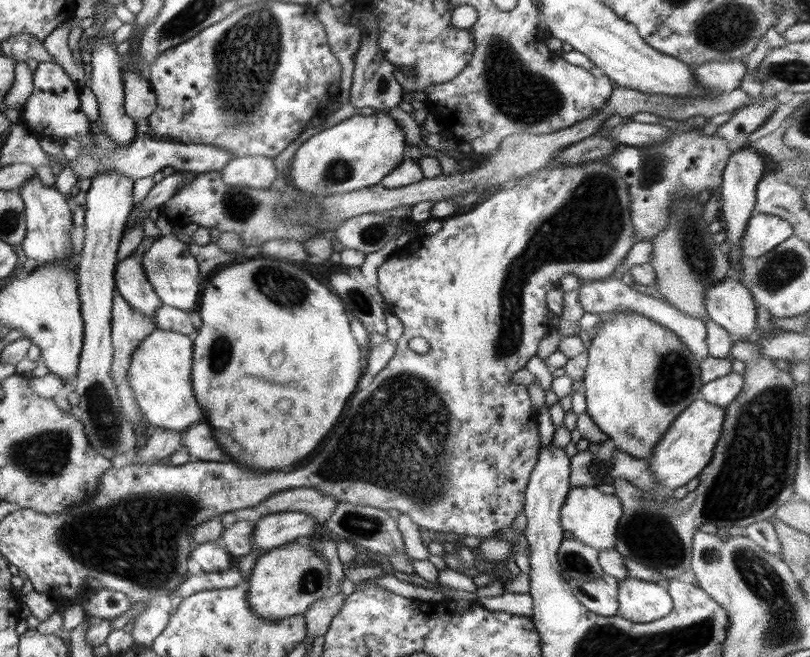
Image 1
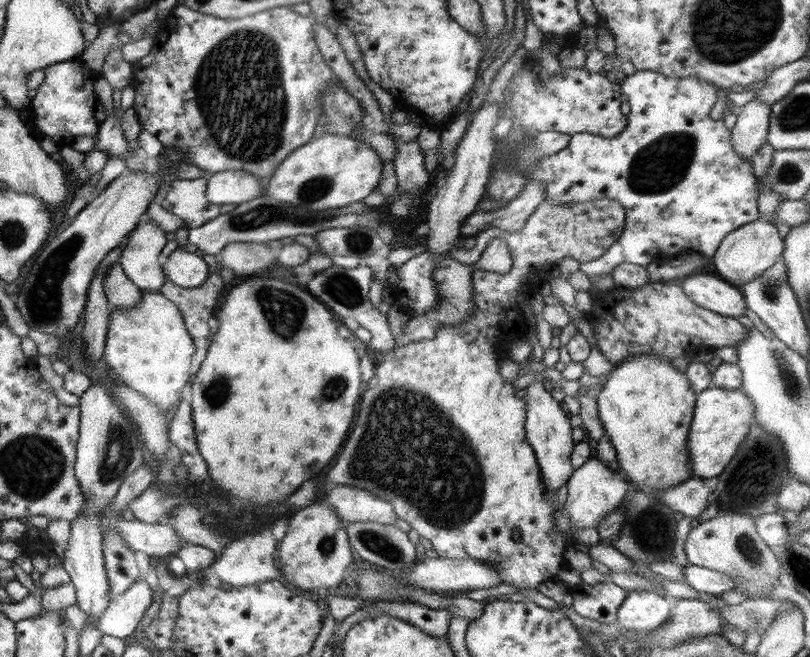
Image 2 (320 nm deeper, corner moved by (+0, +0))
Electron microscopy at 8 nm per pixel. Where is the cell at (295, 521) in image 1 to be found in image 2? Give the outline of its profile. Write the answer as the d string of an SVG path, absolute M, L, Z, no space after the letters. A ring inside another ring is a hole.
M264 526L262 530L258 530L256 534L248 536L248 538L233 538L230 545L226 547L222 557L216 559L207 571L197 573L189 571L183 575L174 578L174 584L170 586L170 590L166 590L166 594L173 597L180 597L186 594L191 588L200 586L206 582L222 581L234 588L240 586L250 586L269 580L277 580L283 583L285 576L283 572L274 567L274 552L276 552L276 539L270 530L270 526Z

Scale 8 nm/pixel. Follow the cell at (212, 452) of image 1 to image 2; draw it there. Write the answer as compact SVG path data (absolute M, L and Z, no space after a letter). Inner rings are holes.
M180 400L174 417L169 422L169 440L176 445L182 453L196 454L194 442L194 424L192 424L192 410L188 401Z

